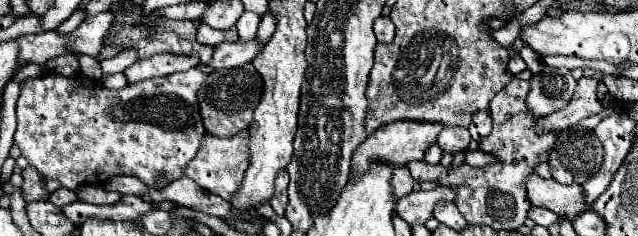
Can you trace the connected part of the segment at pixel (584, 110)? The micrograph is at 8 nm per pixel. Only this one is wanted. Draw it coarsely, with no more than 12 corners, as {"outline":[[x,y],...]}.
{"outline":[[582,77],[570,103],[540,117],[534,131],[558,133],[602,113],[598,77]]}

